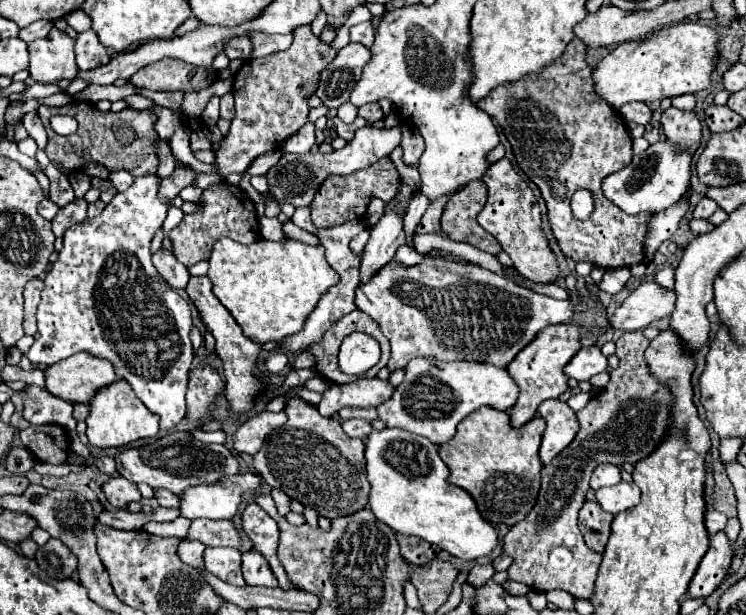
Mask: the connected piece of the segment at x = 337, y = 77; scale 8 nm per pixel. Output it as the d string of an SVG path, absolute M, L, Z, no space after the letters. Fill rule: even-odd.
M348 43L336 53L332 65L322 71L320 85L316 91L316 95L326 107L338 109L342 103L348 101L350 91L352 87L356 87L362 67L368 63L368 59L370 51L360 43Z

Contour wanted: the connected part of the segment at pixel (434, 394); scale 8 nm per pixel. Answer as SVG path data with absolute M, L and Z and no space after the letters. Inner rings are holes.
M412 359L406 365L406 377L396 387L394 395L378 405L378 417L388 427L398 427L416 435L424 435L434 445L442 445L454 437L456 425L474 409L488 405L500 411L508 411L518 397L518 385L506 373L494 365L476 361L438 361L438 359Z

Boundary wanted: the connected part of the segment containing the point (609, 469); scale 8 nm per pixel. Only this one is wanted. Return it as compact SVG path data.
M602 463L594 469L592 479L590 479L590 487L596 491L596 489L606 487L606 485L616 485L618 481L620 481L620 469L616 465Z

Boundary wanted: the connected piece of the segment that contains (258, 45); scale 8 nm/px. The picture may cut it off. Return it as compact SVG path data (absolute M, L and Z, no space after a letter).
M252 33L250 35L254 43L252 57L266 57L276 51L284 51L292 45L294 37L292 35L266 35L266 33Z

